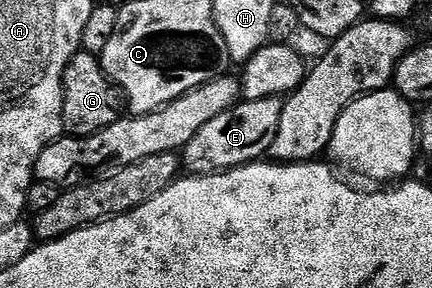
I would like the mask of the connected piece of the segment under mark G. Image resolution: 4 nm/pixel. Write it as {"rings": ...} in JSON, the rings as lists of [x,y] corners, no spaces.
{"rings":[[[80,51],[68,63],[62,80],[62,127],[69,136],[87,137],[112,127],[124,116],[124,94],[93,53]]]}

